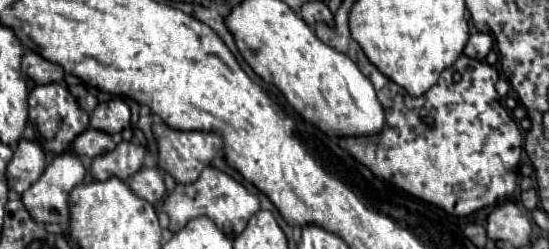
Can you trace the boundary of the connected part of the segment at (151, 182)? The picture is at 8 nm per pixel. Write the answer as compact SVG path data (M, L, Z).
M141 168L129 182L129 188L149 204L157 204L165 196L165 184L157 168Z

